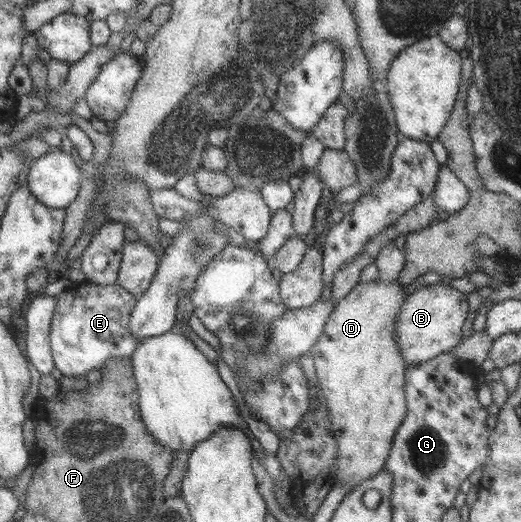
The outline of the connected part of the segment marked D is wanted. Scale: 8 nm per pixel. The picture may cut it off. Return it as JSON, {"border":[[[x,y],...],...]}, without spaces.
{"border":[[[367,281],[352,287],[330,311],[322,333],[307,352],[313,361],[317,387],[326,401],[330,433],[336,445],[331,484],[358,485],[385,467],[392,437],[407,407],[404,370],[407,366],[396,341],[396,316],[408,293],[398,281]]]}

